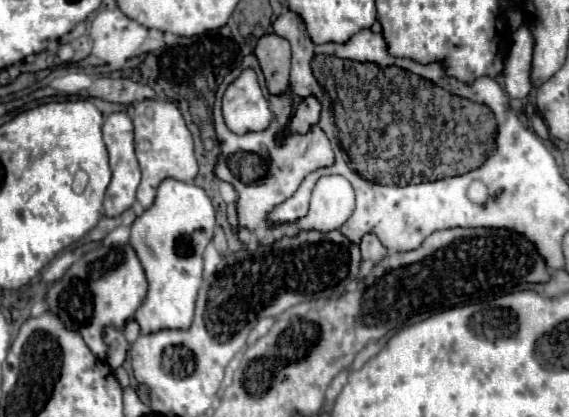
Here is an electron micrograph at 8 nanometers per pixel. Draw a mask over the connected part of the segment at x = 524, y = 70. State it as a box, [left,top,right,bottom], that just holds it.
[504,25,534,99]

